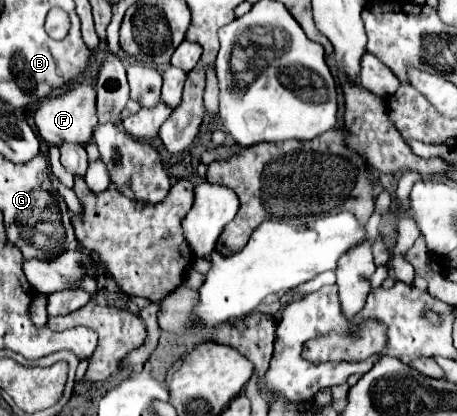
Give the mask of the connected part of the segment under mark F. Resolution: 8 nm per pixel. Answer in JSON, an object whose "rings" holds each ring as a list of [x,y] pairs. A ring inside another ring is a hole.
{"rings":[[[78,83],[58,97],[44,99],[34,113],[34,121],[36,121],[36,129],[38,129],[40,137],[52,145],[60,145],[64,141],[86,145],[92,139],[94,125],[98,123],[94,101],[96,101],[94,85],[88,85],[88,83]]]}

